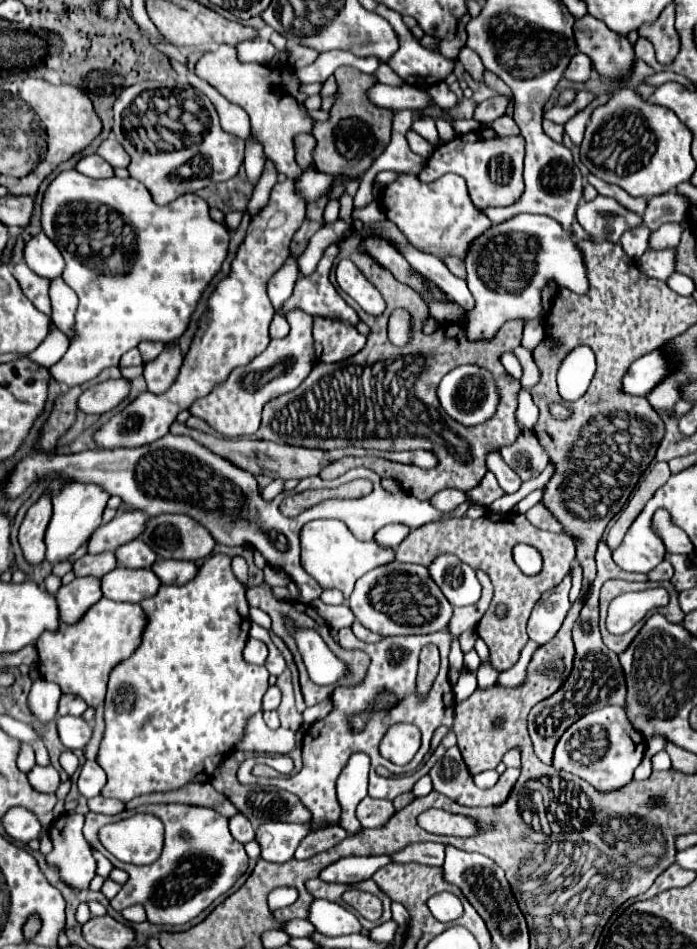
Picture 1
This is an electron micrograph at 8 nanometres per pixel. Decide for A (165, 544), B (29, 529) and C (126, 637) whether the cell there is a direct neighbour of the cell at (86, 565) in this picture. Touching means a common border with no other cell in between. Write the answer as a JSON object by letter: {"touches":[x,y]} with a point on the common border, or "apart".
{"A":"apart","B":"apart","C":"apart"}

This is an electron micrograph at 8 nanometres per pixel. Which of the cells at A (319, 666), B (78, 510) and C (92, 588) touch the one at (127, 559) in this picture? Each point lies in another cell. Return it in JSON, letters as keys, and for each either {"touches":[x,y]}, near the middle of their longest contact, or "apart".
{"A":"apart","B":"apart","C":"apart"}

